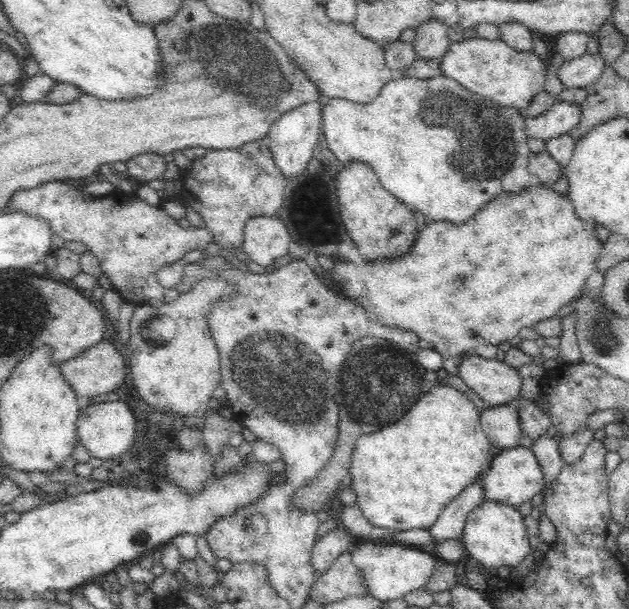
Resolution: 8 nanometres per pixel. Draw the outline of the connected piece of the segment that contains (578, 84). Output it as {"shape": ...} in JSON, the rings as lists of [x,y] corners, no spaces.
{"shape":[[[587,51],[580,57],[564,60],[559,67],[557,77],[563,83],[563,87],[584,88],[600,78],[604,70],[602,54]]]}

